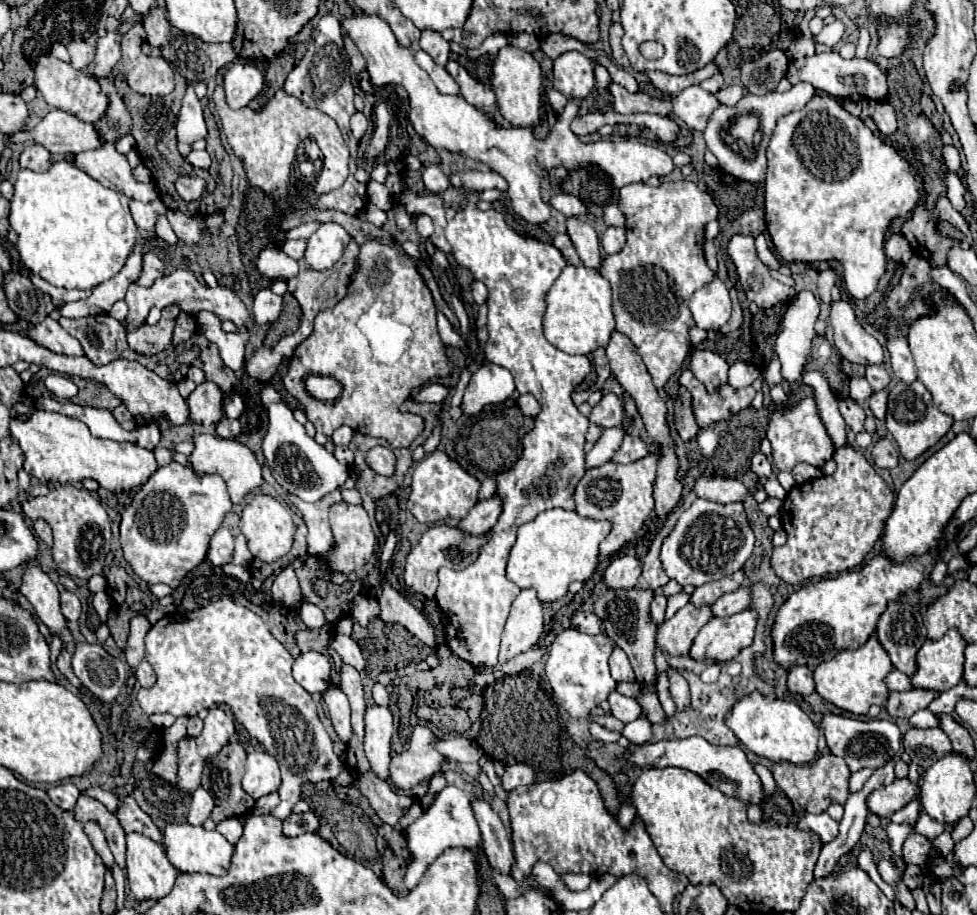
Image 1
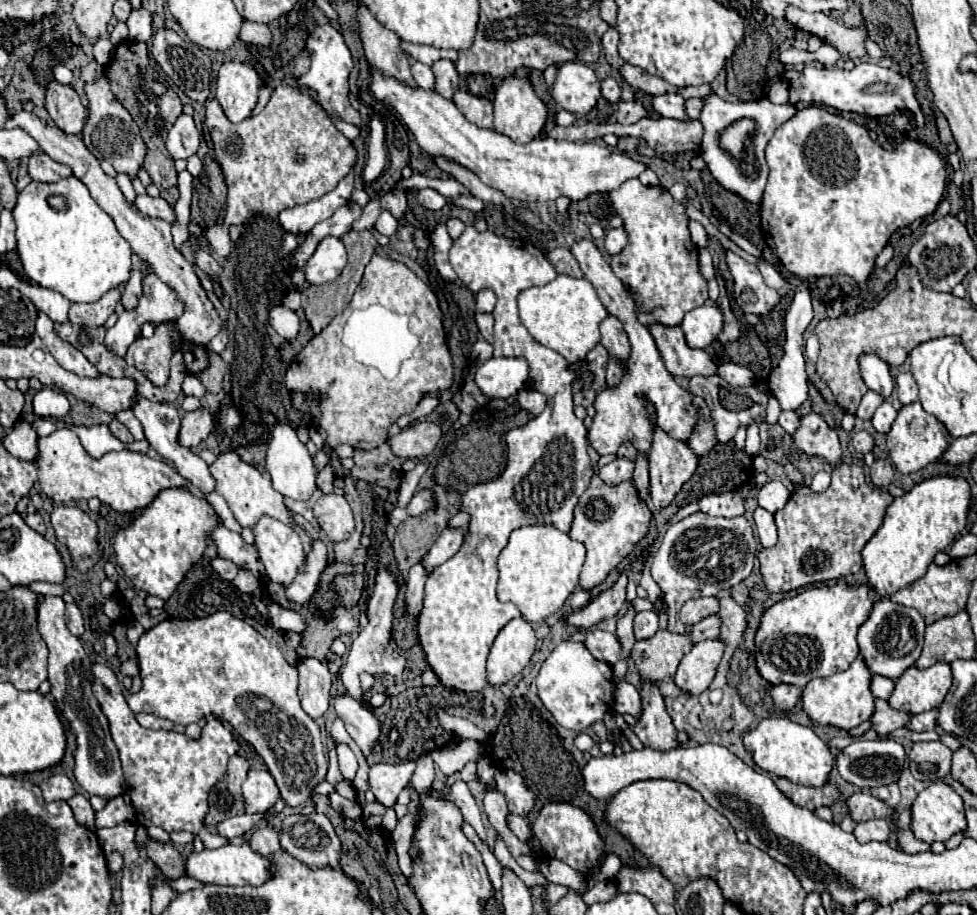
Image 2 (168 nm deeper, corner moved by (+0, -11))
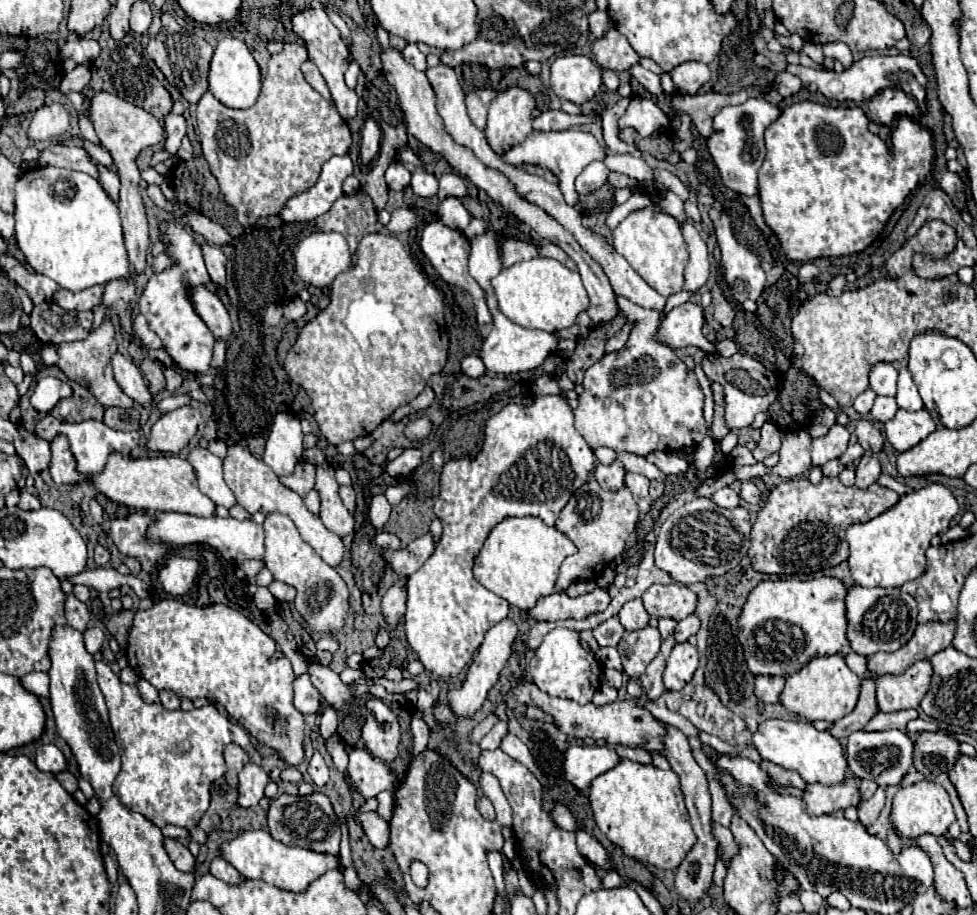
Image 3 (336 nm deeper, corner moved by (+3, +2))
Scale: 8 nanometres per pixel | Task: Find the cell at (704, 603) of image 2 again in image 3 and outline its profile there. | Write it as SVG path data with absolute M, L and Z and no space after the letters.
M652 584L642 596L644 608L652 618L682 620L696 608L696 594L680 584Z

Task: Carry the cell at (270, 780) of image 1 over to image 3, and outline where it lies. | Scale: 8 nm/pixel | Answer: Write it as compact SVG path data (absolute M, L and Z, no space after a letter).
M246 764L242 768L240 776L240 794L238 794L238 806L240 808L250 808L260 802L264 796L264 788L270 782L270 774L258 766L258 764Z

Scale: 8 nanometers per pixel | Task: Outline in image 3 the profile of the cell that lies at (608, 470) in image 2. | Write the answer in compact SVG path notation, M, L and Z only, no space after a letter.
M614 462L610 466L604 466L604 464L598 464L596 470L594 470L594 476L598 480L598 484L604 488L604 490L610 490L610 492L616 492L624 486L624 466L620 462Z

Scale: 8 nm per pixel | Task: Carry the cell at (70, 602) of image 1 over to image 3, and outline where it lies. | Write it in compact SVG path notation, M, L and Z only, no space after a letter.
M70 594L66 598L66 620L68 620L68 626L70 628L76 628L78 632L84 632L88 620L90 620L90 614L88 614L86 604L80 602L74 594Z

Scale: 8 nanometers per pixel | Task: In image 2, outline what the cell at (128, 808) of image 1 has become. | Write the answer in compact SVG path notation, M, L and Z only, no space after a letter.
M147 839L145 853L147 853L147 857L151 857L159 865L159 869L167 877L181 877L181 875L185 875L183 857L179 855L179 851L173 845L161 843L161 841L155 841L155 839Z

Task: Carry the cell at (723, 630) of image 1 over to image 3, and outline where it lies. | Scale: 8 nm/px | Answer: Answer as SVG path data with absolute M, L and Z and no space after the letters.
M682 642L676 644L666 660L666 668L662 672L662 682L666 690L682 690L690 680L694 670L698 668L698 652L696 646Z

